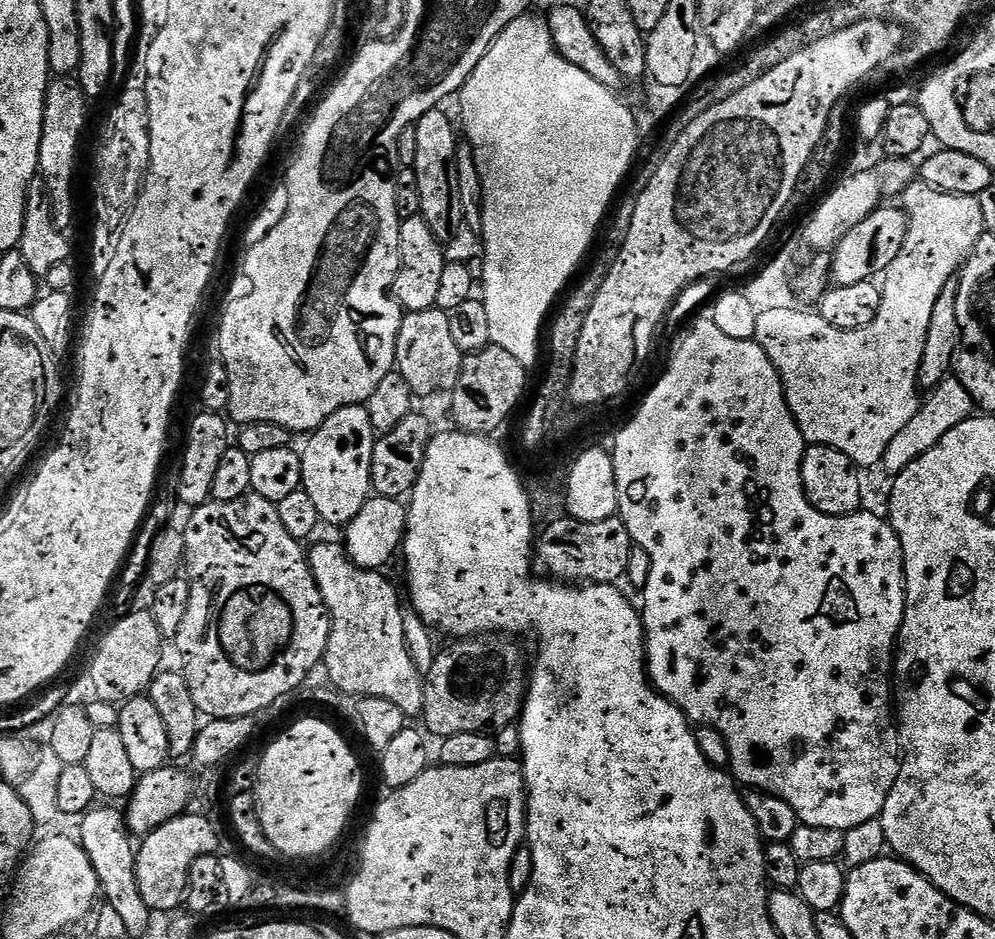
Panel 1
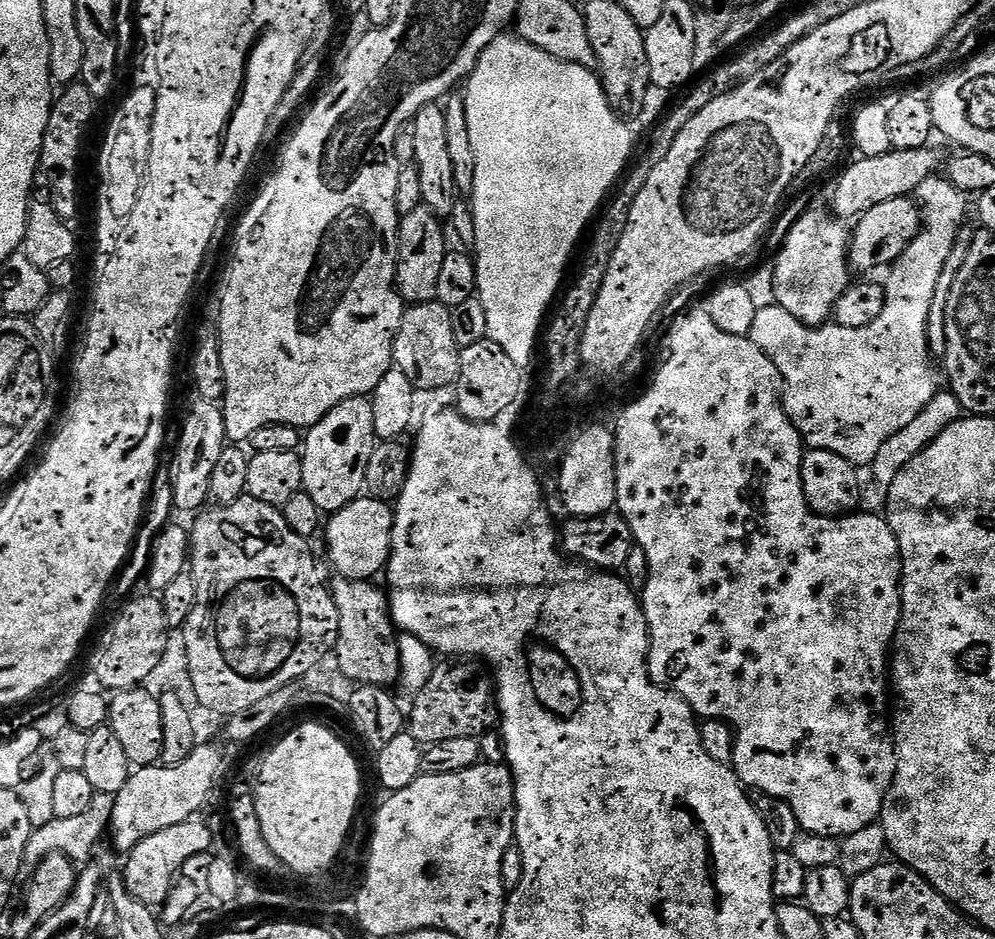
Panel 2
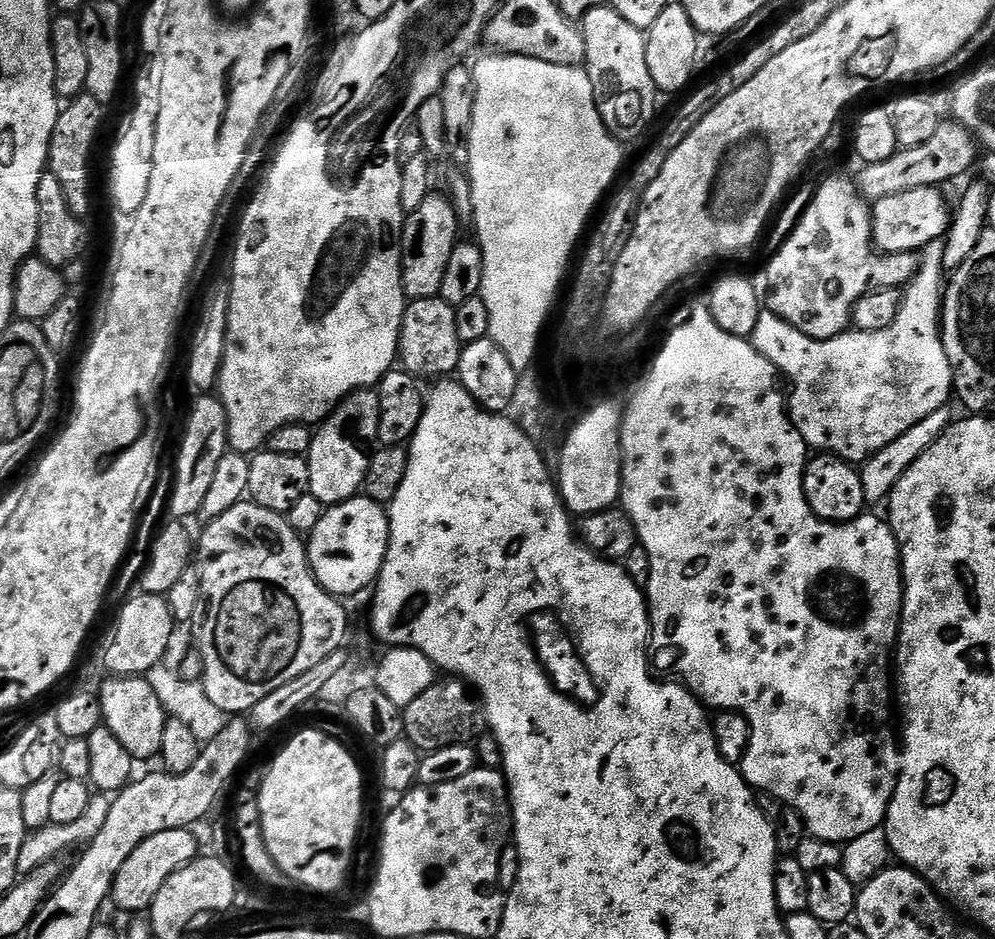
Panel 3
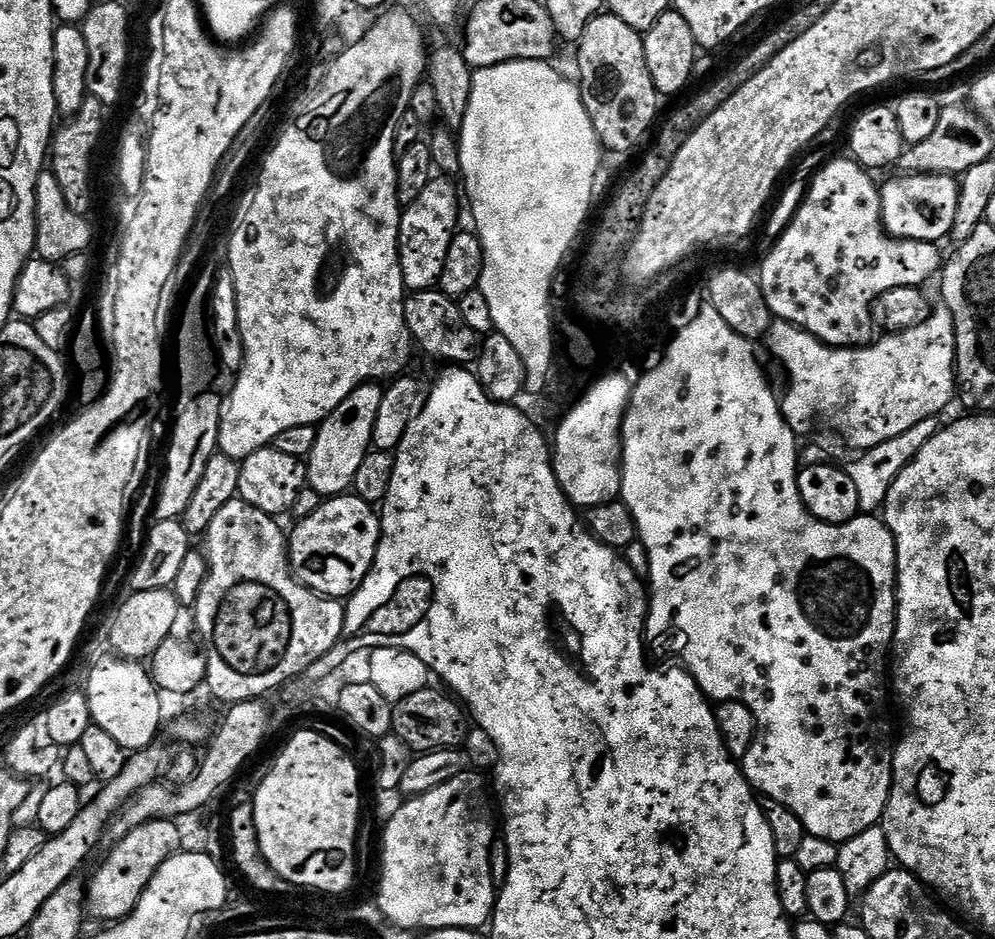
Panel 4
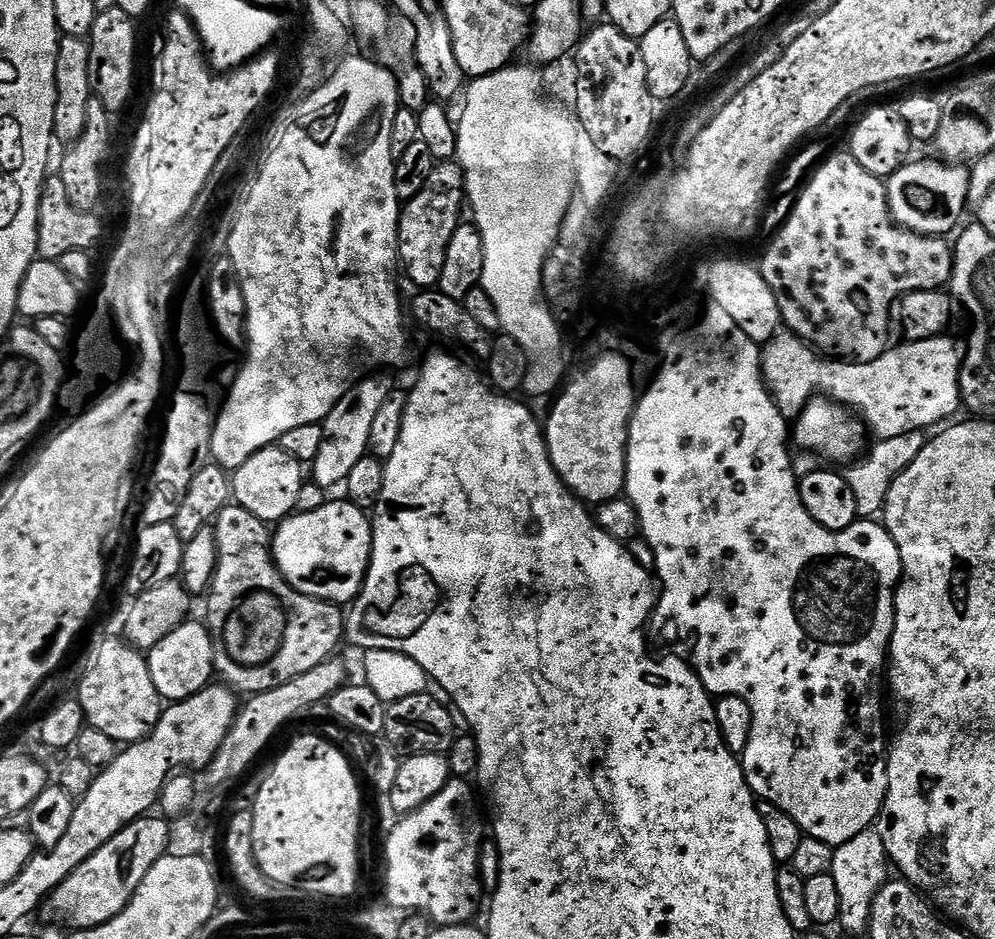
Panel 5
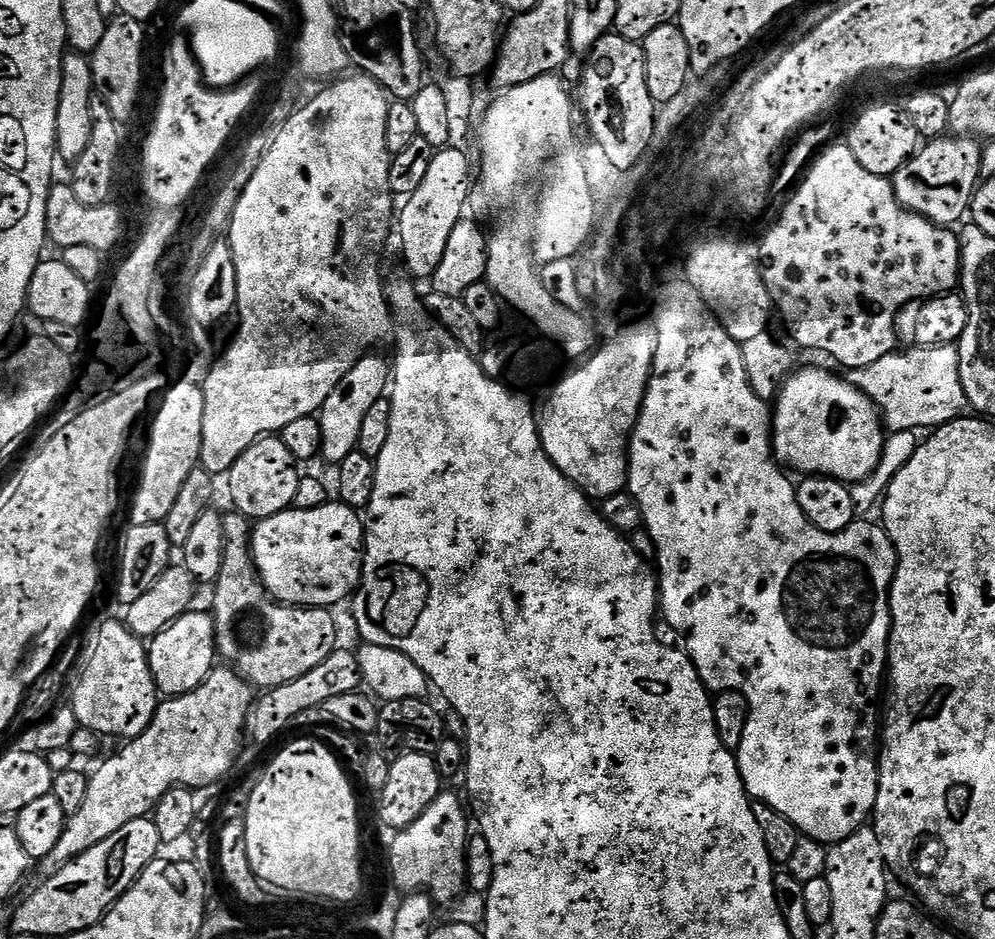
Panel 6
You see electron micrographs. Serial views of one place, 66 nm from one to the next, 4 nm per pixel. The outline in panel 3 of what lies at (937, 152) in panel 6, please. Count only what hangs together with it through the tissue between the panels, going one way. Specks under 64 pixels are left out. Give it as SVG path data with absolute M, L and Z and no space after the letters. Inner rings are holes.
M939 187L919 188L906 190L898 194L890 194L886 198L875 201L872 208L872 242L879 251L887 254L890 252L919 253L930 242L941 239L947 233L950 223L950 204L944 201L944 196Z

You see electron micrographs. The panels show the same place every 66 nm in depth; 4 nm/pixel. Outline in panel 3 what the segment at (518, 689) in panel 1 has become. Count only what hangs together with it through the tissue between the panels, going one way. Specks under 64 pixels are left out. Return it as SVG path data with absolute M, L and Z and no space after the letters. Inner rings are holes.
M440 678L430 686L430 690L418 694L410 706L403 708L402 736L411 747L413 744L414 747L421 748L421 753L427 754L439 748L471 741L478 732L476 723L481 723L481 720L481 705L469 685L459 678Z

